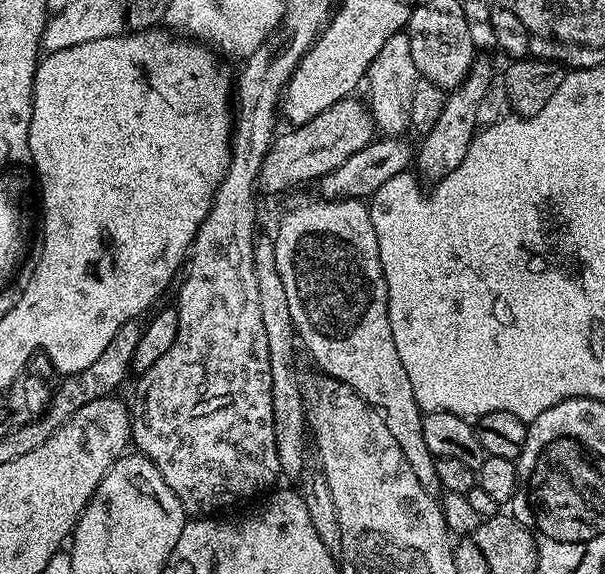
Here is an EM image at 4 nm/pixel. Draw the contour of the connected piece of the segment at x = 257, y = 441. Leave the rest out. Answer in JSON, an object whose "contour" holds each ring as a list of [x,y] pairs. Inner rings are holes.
{"contour":[[[258,108],[249,110],[249,116],[241,119],[241,132],[236,132],[235,142],[231,147],[231,162],[228,171],[225,173],[225,180],[217,187],[213,198],[211,209],[203,221],[203,225],[197,230],[193,239],[192,248],[187,256],[187,262],[183,267],[183,278],[180,280],[181,292],[177,295],[175,306],[179,317],[179,329],[175,333],[175,341],[171,341],[171,349],[151,365],[143,373],[145,379],[145,392],[141,395],[141,411],[145,414],[145,432],[141,435],[140,454],[148,457],[159,469],[163,481],[171,485],[175,497],[181,503],[181,509],[189,517],[209,517],[220,507],[229,507],[240,499],[249,499],[256,491],[264,487],[272,488],[273,482],[281,475],[279,453],[276,452],[275,425],[273,424],[273,382],[271,381],[271,361],[269,360],[269,349],[267,347],[267,329],[263,329],[263,317],[259,310],[259,281],[255,277],[255,261],[253,260],[253,240],[255,232],[253,226],[257,223],[257,203],[253,200],[253,191],[257,187],[257,173],[264,159],[267,144],[270,142],[271,134],[259,121]]]}

